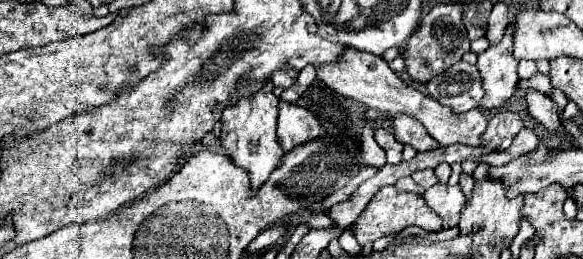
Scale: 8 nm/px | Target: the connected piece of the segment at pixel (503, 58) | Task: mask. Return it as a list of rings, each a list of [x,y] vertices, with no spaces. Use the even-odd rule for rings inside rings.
[[[510,23],[504,31],[502,41],[490,45],[484,53],[478,55],[478,69],[484,81],[484,101],[486,109],[494,109],[504,105],[516,85],[518,85],[518,59],[512,55],[512,35],[516,31],[516,23]]]

